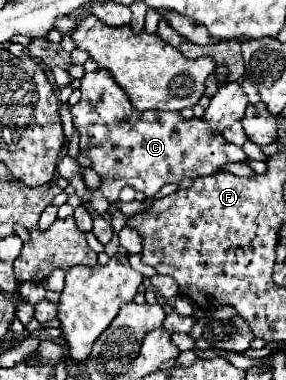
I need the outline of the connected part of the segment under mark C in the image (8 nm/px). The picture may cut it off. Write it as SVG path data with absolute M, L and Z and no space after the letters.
M97 69L93 73L85 73L81 79L81 101L71 107L73 123L80 135L80 152L87 153L93 161L95 173L101 177L101 191L109 203L119 199L119 191L123 187L133 187L141 191L145 197L153 197L163 185L179 183L181 179L193 179L201 175L213 175L221 171L221 167L229 161L245 161L247 155L241 147L231 145L223 139L221 133L213 131L201 119L185 119L181 113L173 111L137 111L133 109L127 93L119 87L113 75L105 69Z

